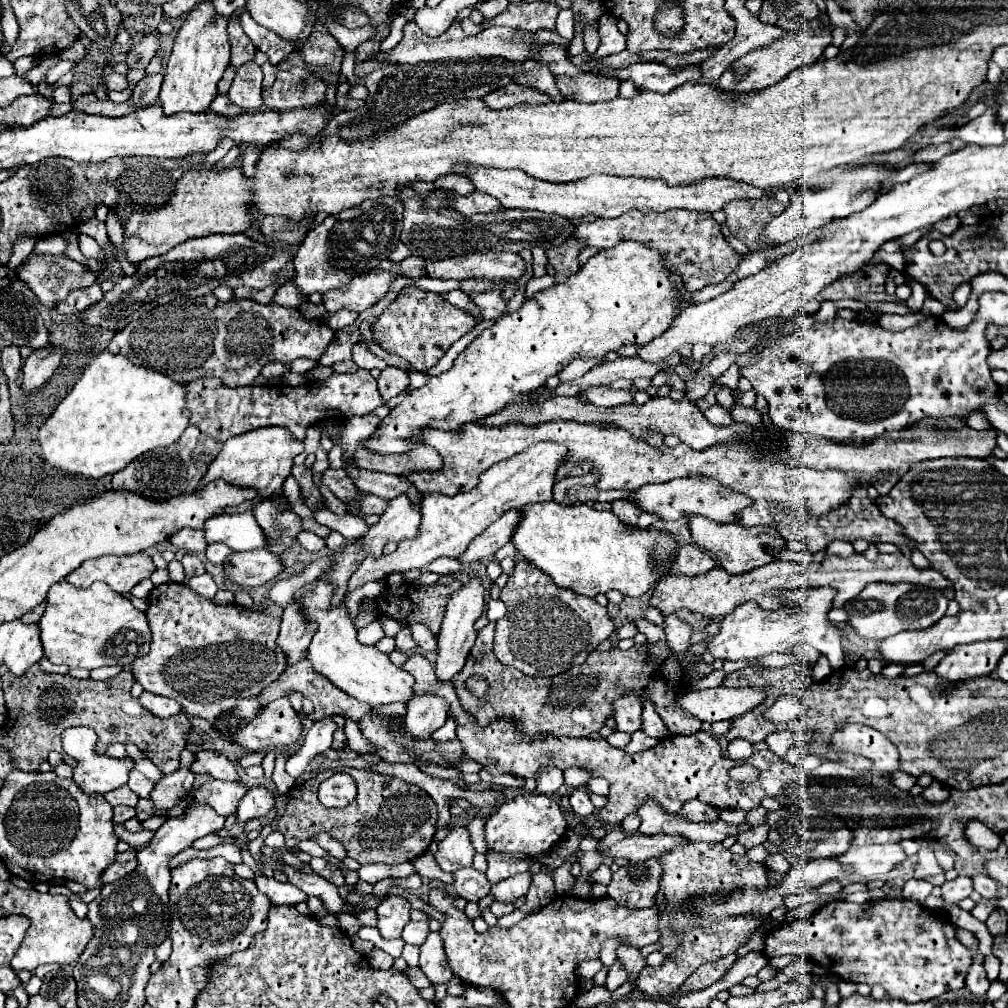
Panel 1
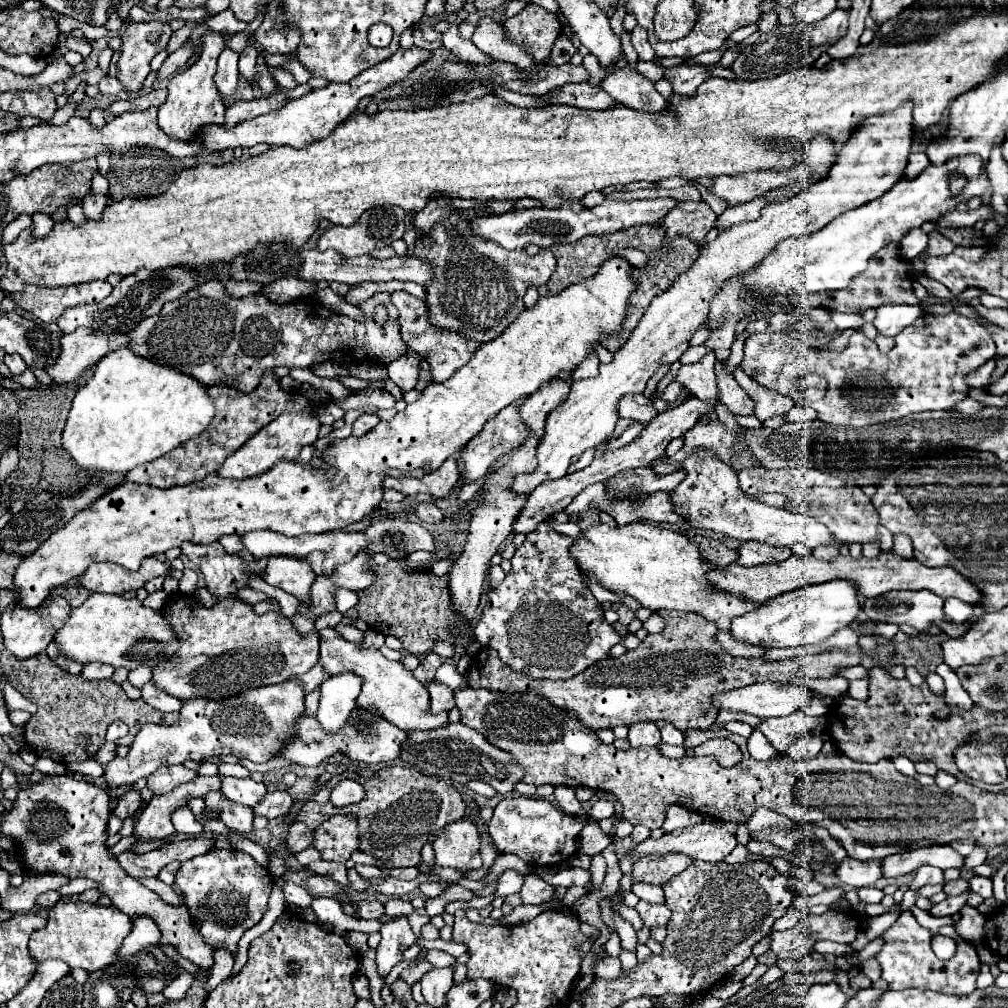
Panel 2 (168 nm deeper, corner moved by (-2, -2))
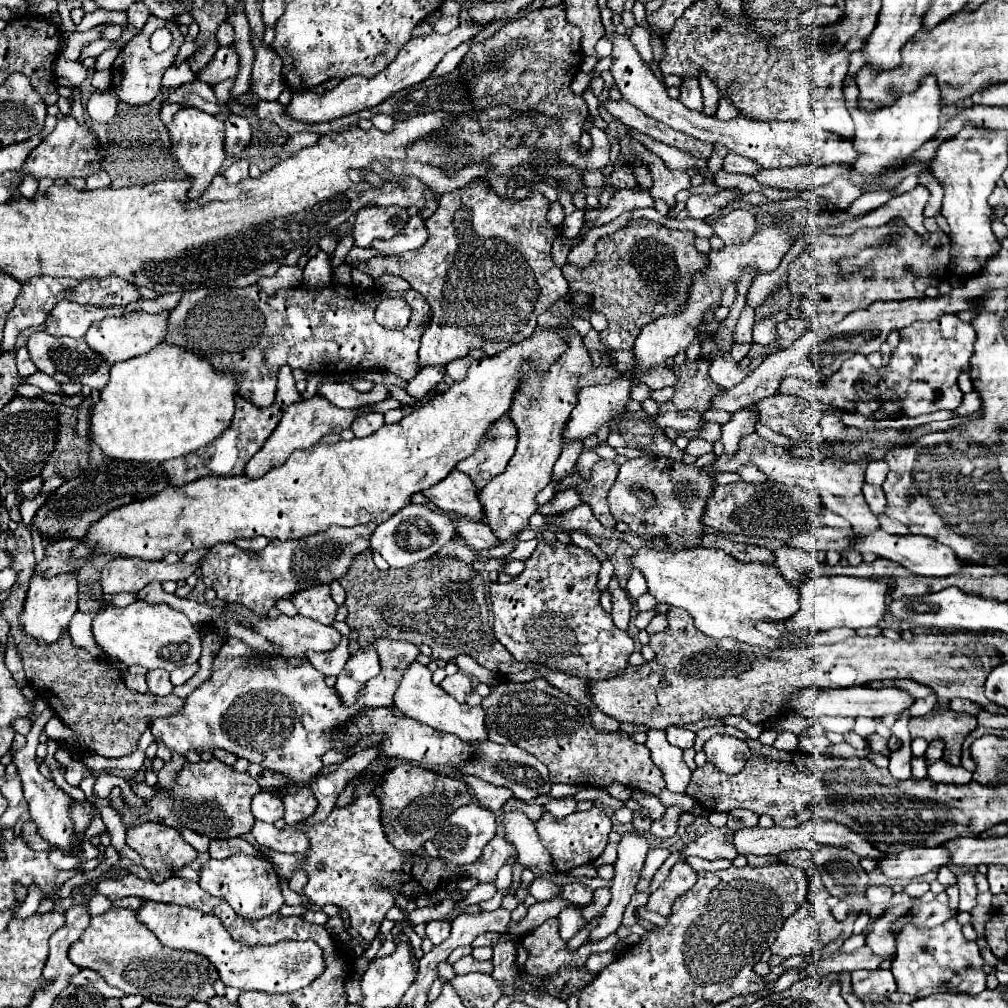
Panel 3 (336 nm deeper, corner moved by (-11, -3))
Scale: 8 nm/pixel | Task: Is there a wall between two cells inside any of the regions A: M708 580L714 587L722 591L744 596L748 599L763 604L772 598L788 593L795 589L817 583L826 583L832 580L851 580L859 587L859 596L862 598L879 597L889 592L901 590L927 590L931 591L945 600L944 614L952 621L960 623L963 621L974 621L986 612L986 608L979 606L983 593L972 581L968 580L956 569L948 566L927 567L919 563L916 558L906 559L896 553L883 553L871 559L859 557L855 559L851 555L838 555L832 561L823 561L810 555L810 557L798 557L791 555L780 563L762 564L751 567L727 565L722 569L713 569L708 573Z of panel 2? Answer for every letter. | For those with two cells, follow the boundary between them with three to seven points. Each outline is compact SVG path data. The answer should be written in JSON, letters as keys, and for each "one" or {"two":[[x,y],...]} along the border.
{"A":{"two":[[945,600],[948,597],[957,597],[965,602],[978,604]]}}

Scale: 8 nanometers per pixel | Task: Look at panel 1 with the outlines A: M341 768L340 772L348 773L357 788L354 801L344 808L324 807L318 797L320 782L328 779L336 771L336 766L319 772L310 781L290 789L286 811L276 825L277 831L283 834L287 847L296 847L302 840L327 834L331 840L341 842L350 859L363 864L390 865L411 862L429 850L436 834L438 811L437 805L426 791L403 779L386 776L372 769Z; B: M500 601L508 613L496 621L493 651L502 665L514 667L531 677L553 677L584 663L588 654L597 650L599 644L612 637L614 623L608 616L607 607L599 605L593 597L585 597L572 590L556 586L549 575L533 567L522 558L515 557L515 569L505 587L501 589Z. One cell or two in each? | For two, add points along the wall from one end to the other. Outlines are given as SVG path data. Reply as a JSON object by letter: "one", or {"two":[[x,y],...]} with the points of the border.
{"A":"one","B":"one"}

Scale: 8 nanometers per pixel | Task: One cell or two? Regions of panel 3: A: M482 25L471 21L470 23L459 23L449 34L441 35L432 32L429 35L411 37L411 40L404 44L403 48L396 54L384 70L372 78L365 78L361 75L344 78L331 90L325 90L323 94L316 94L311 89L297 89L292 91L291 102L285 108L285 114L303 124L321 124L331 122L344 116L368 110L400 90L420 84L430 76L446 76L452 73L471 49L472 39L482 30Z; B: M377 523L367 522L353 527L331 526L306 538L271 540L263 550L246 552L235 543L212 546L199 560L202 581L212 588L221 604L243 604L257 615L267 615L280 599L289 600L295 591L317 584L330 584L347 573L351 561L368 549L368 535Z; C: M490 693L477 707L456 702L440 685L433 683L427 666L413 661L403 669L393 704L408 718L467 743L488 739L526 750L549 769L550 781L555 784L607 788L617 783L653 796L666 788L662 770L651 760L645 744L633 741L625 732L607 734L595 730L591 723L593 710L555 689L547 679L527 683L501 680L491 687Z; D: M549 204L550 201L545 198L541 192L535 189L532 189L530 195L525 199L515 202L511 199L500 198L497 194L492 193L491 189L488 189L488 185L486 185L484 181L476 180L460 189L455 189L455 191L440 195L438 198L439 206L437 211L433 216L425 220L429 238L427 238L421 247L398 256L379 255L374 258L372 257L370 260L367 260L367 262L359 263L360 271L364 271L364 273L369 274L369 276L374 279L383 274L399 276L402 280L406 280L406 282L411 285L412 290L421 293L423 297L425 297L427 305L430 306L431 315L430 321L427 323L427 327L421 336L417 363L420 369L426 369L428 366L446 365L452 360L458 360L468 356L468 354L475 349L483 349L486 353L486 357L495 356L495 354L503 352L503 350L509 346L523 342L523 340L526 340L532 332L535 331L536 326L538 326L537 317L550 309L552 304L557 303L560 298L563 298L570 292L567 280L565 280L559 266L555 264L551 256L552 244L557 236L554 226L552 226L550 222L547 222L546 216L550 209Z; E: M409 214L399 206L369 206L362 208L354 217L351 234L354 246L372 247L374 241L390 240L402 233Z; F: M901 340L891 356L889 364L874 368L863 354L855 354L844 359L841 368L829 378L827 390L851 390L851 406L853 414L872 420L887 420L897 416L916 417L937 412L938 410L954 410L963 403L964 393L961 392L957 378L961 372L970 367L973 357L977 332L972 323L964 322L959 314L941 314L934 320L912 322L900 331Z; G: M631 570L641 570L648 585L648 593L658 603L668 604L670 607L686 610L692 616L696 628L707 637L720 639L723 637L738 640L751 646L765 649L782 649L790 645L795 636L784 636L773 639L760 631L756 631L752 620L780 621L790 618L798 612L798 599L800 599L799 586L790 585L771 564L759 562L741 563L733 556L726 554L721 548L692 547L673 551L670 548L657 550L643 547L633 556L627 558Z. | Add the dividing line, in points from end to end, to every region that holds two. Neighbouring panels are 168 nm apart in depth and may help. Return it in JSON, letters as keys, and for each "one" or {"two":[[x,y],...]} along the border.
{"A":{"two":[[470,41],[463,41],[451,49],[436,64],[430,73],[431,75]]},"B":"one","C":{"two":[[482,705],[481,707],[485,715],[483,724],[488,738]]},"D":"one","E":"one","F":"one","G":"one"}

